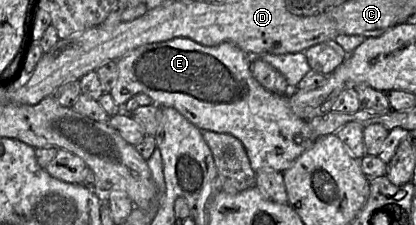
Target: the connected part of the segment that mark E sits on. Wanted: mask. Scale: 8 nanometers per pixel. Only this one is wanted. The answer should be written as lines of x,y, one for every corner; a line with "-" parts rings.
177,37
138,47
117,62
118,78
109,94
118,105
124,106
136,94
144,93
152,98
153,104
175,108
202,131
230,134
243,144
255,172
274,170
283,174
319,138
309,121
293,113
288,95
274,94
258,83
250,70
250,56
230,42
205,46
189,38

